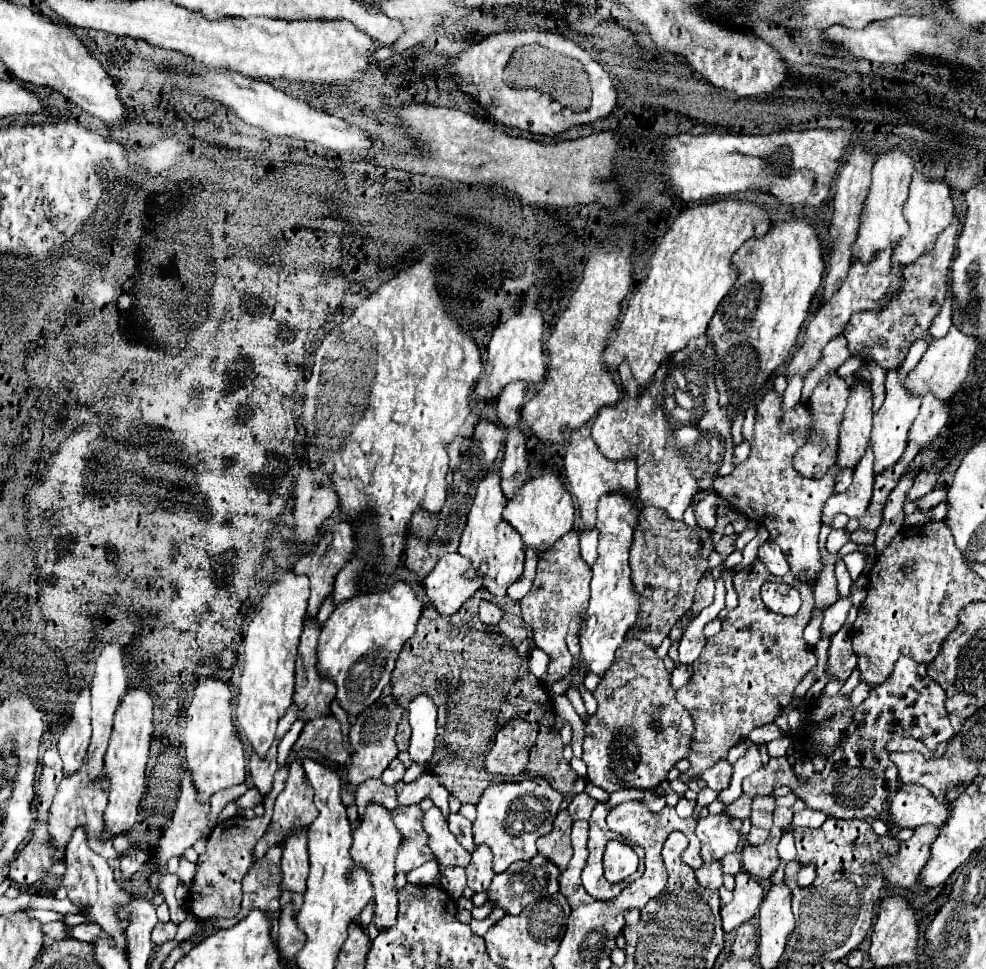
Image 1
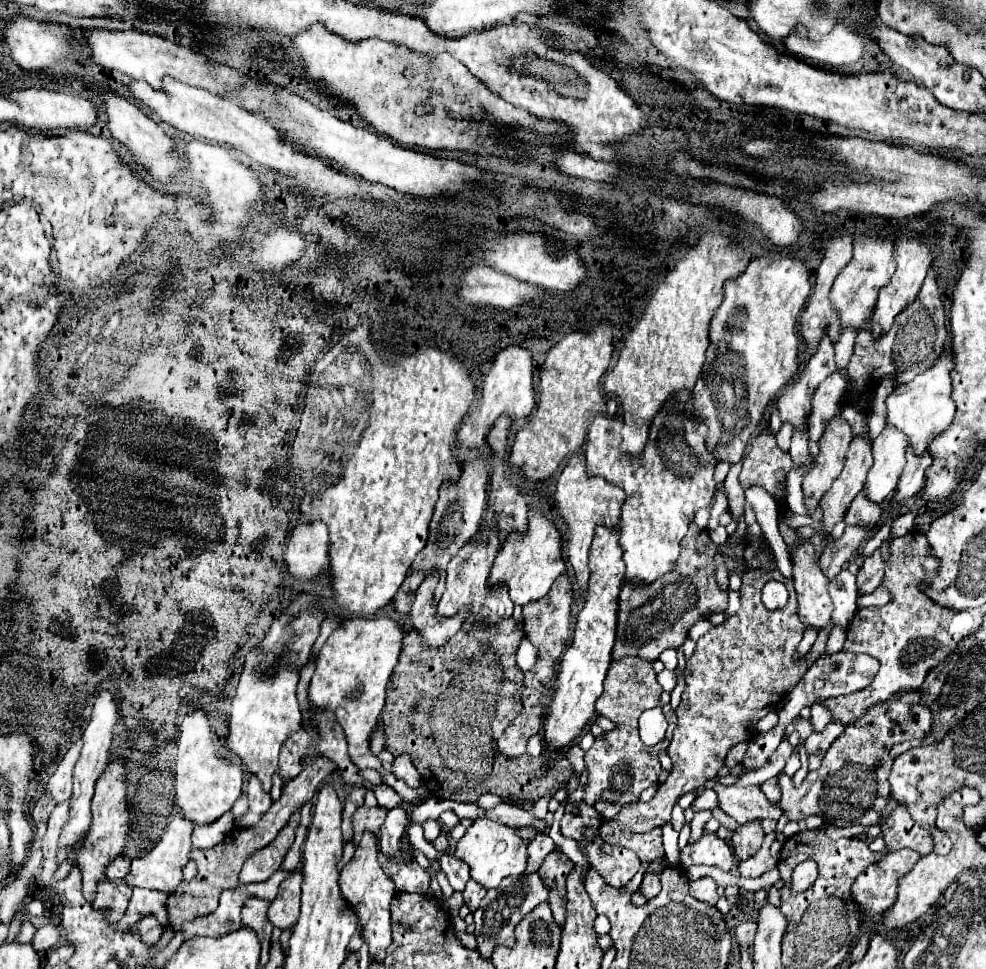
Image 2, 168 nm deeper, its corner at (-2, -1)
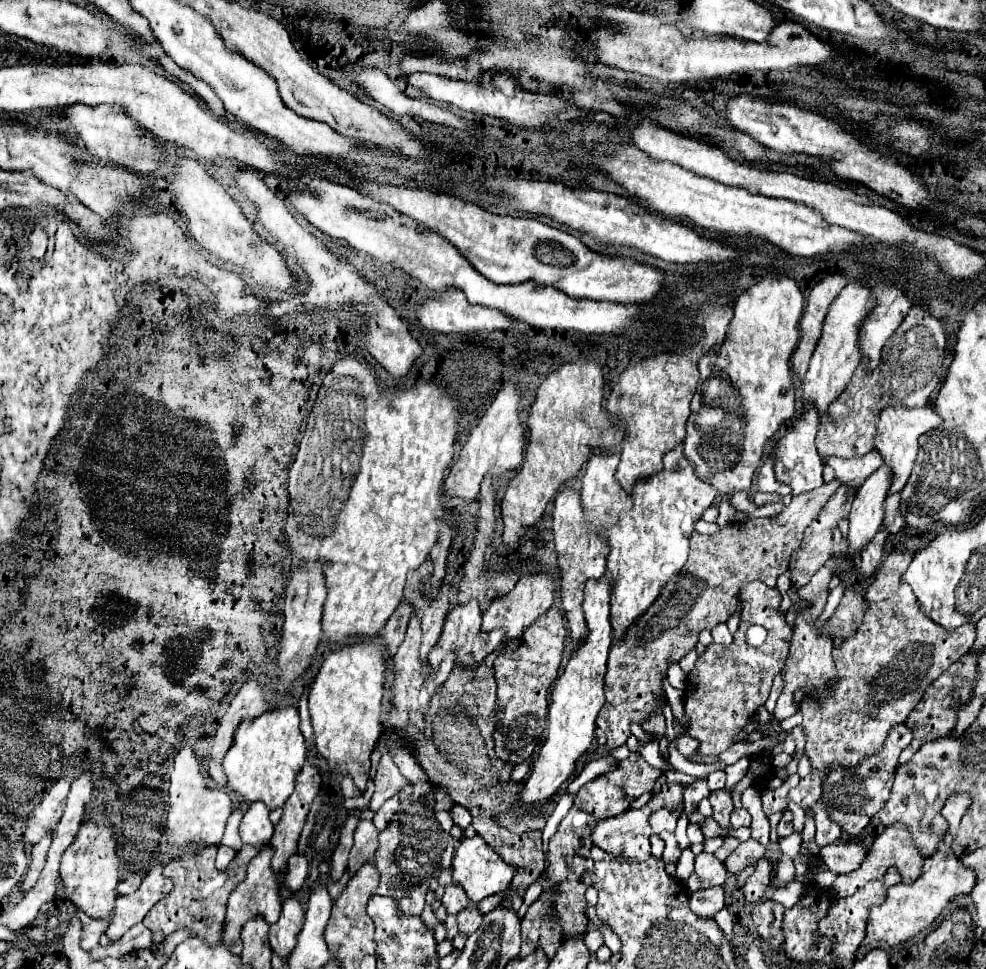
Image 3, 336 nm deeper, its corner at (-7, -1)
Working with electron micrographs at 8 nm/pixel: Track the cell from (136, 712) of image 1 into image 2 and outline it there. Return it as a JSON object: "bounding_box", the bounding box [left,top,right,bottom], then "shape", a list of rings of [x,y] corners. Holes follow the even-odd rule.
{"bounding_box":[75,760,130,902],"shape":[[[113,760],[107,764],[107,770],[95,784],[95,796],[91,802],[91,814],[93,822],[91,828],[83,840],[83,846],[77,852],[75,866],[81,870],[81,880],[83,880],[83,896],[87,902],[95,900],[97,894],[97,884],[103,882],[105,878],[105,868],[121,856],[126,845],[126,838],[130,831],[129,810],[125,806],[125,764],[121,760]]]}

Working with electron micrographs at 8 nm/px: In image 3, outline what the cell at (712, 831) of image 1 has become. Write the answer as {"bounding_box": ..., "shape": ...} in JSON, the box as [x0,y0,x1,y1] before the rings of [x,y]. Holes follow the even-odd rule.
{"bounding_box":[694,852,726,888],"shape":[[[702,852],[696,856],[696,866],[694,870],[702,878],[702,888],[710,886],[722,886],[726,880],[726,866],[722,860],[718,860],[714,854]]]}

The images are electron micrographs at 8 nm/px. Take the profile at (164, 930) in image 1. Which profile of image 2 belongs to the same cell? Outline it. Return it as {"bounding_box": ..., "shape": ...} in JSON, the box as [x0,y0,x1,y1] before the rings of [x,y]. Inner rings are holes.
{"bounding_box":[135,916,163,944],"shape":[[[147,916],[147,918],[139,920],[139,922],[135,924],[135,930],[139,932],[139,938],[141,938],[145,944],[155,944],[155,942],[161,938],[161,934],[163,934],[163,928],[161,928],[161,924],[155,920],[155,916]]]}

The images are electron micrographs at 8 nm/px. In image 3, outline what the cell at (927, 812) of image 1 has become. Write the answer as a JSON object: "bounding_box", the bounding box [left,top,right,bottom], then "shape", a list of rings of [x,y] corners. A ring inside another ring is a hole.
{"bounding_box":[832,826,924,898],"shape":[[[886,826],[884,832],[874,840],[866,860],[860,864],[858,870],[854,870],[852,874],[840,874],[836,878],[836,882],[832,884],[832,890],[838,898],[844,898],[844,896],[852,896],[856,890],[860,890],[866,882],[874,880],[874,878],[880,878],[884,876],[884,872],[890,868],[890,866],[896,866],[902,874],[902,882],[912,882],[920,876],[920,870],[922,870],[922,864],[924,864],[924,856],[920,854],[920,850],[916,848],[914,844],[914,838],[912,838],[912,832],[908,830],[908,826]]]}

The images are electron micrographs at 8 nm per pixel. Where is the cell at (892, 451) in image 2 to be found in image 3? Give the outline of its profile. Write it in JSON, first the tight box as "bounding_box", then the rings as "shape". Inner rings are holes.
{"bounding_box":[848,466,892,558],"shape":[[[880,466],[874,474],[866,478],[860,486],[856,500],[852,504],[852,512],[848,516],[850,532],[848,532],[848,556],[858,558],[862,548],[874,538],[876,530],[884,518],[884,500],[892,486],[892,470]]]}

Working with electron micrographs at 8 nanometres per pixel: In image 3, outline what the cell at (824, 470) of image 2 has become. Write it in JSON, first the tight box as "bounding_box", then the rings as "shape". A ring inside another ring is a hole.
{"bounding_box":[596,480,840,750],"shape":[[[832,480],[820,486],[820,490],[810,490],[810,492],[794,496],[792,502],[786,506],[786,510],[776,518],[756,518],[756,520],[746,520],[746,522],[734,522],[722,528],[720,534],[716,536],[702,536],[698,532],[692,534],[688,562],[684,564],[680,574],[674,578],[674,582],[666,584],[664,590],[660,590],[660,598],[656,598],[656,602],[646,610],[646,614],[636,618],[636,622],[628,628],[628,634],[624,634],[624,642],[620,642],[620,646],[612,644],[610,648],[606,672],[606,702],[596,718],[596,726],[608,738],[606,746],[610,750],[616,746],[622,746],[626,738],[630,736],[630,720],[640,722],[650,712],[656,710],[654,706],[656,698],[664,694],[660,692],[660,686],[662,686],[662,674],[666,672],[668,662],[670,660],[678,662],[688,650],[692,650],[698,642],[700,630],[704,628],[712,630],[718,622],[726,622],[732,612],[740,610],[736,598],[736,592],[740,590],[740,586],[752,580],[768,582],[768,586],[776,584],[776,578],[788,568],[792,552],[800,548],[806,526],[820,514],[820,510],[828,502],[828,498],[836,492],[838,486],[840,486],[840,480]]]}

